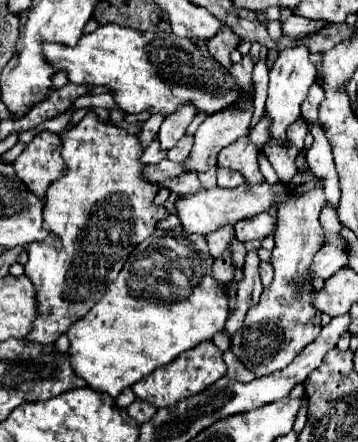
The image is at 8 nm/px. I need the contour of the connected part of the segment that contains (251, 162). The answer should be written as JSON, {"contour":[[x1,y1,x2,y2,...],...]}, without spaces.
{"contour":[[240,137,236,143,222,149,216,165,240,171,246,177,246,183,264,181,264,177,258,169,258,149,248,141,248,137]]}

